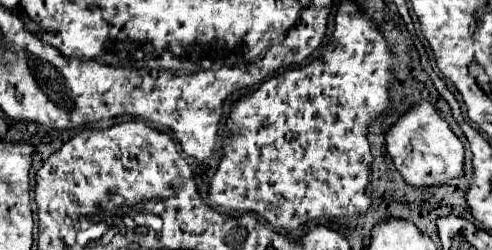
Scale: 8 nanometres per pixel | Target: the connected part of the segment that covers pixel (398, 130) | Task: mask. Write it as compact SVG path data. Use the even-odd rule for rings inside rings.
M417 101L409 113L391 125L391 129L385 133L385 149L405 181L415 187L455 183L455 179L463 177L463 143L451 131L437 107L429 101Z

